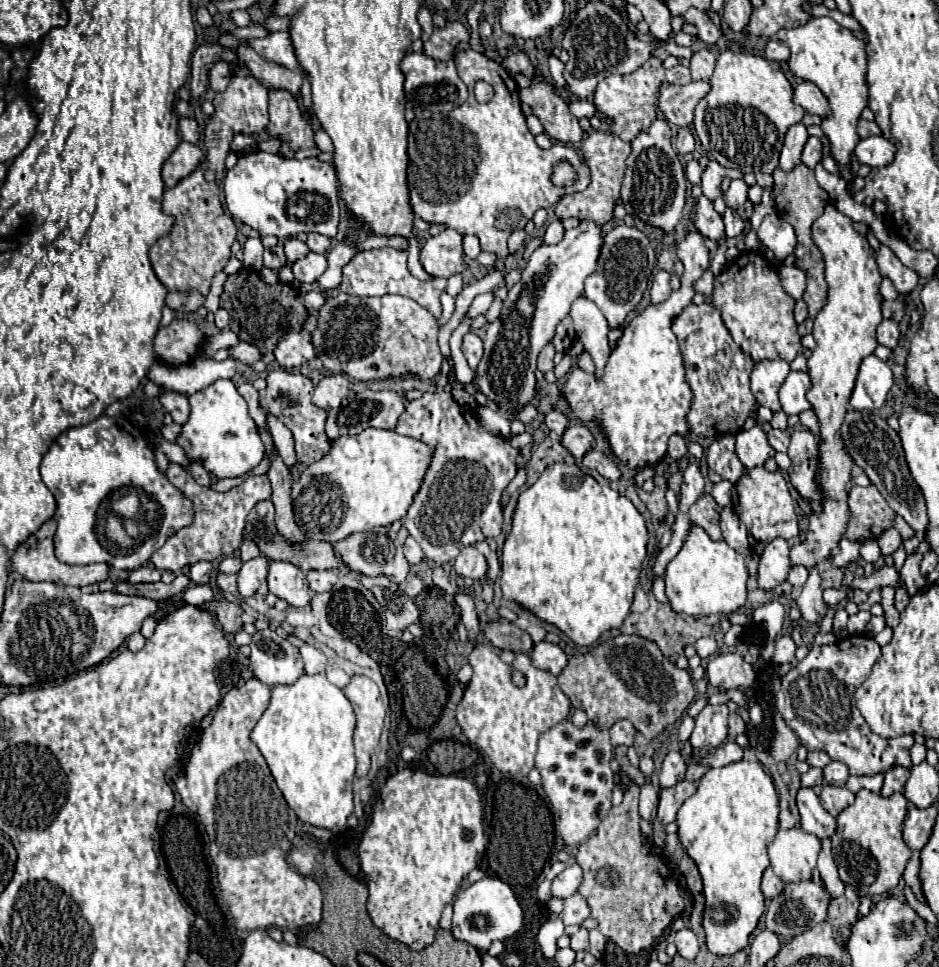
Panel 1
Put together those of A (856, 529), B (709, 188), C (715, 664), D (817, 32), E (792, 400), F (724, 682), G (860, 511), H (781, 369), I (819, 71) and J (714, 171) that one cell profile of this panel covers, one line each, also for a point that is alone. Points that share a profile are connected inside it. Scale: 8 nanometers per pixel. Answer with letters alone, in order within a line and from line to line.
A G
B J
C F
D I
E
H

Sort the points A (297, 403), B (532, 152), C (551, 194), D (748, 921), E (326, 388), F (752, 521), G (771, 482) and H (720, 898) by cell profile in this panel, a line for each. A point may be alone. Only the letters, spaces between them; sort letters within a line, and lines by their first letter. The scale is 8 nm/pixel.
A
B C
D H
E
F G

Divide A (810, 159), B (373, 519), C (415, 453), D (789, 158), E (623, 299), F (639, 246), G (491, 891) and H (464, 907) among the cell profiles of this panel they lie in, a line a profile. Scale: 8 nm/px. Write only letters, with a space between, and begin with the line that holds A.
A
B C
D
E F
G H

